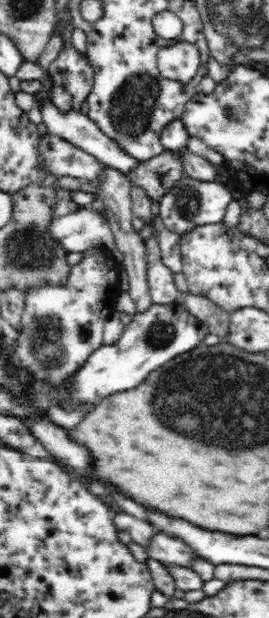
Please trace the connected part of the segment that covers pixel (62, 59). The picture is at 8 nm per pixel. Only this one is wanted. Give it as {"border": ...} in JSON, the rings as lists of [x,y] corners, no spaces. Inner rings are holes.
{"border":[[[72,42],[64,43],[58,53],[58,58],[49,64],[47,72],[53,84],[64,87],[71,94],[71,108],[78,111],[91,93],[94,69],[86,62],[84,54],[78,53]]]}

